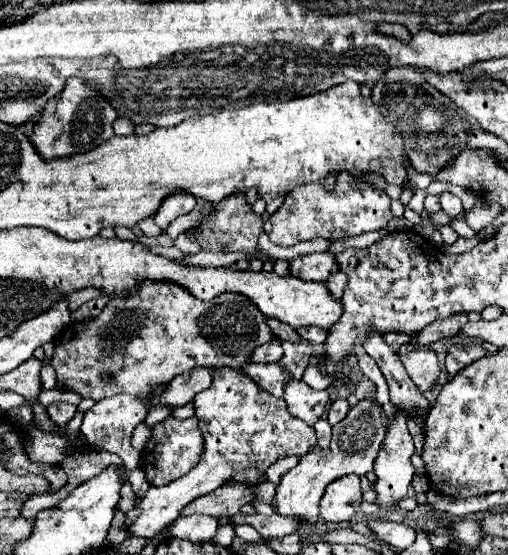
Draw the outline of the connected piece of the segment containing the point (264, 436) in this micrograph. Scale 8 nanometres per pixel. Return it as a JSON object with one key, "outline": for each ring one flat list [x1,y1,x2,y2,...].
{"outline":[[214,368,212,374,212,386,200,394,194,396,194,406,196,406,196,418,200,422,202,434,204,434,204,454,202,460,196,468,192,468,186,476,170,482,168,486,162,488,150,488,146,496,136,502,136,506,126,512,124,526,130,536,136,538,154,538,158,532,162,532,170,522,174,522,182,508,196,500,198,496,204,496,224,484,226,478,240,470,260,470,264,472,270,464,274,464,278,458,284,456,304,456,314,444,316,444,316,432,312,426,306,426,300,418,294,418,288,414,286,404,282,398,274,398,268,392,262,392,254,380,250,380,244,372,234,370,234,368]]}

